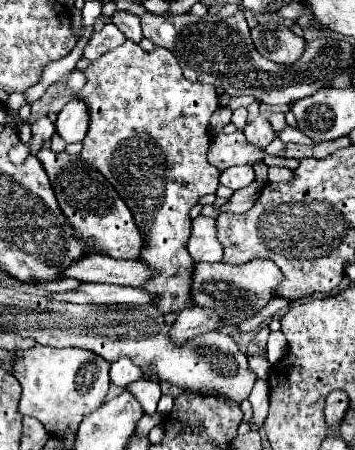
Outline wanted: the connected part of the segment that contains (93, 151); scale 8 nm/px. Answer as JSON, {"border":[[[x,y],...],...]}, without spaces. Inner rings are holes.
{"border":[[[125,40],[118,48],[96,58],[84,74],[88,78],[88,84],[78,92],[78,98],[84,100],[90,108],[90,128],[86,138],[82,140],[84,148],[80,156],[104,178],[108,178],[108,182],[112,182],[120,198],[124,198],[126,206],[132,210],[134,222],[136,226],[140,226],[140,234],[144,234],[144,250],[140,252],[140,262],[156,266],[156,278],[150,278],[148,286],[142,286],[142,290],[148,290],[148,294],[160,294],[154,304],[160,306],[160,314],[178,314],[180,310],[194,306],[190,280],[192,266],[196,266],[196,262],[186,250],[192,228],[188,212],[198,204],[202,196],[214,194],[218,188],[220,170],[216,170],[206,160],[206,150],[210,146],[208,122],[210,116],[220,108],[220,98],[212,84],[186,80],[182,76],[178,60],[169,50],[157,47],[147,52],[130,40]]]}

